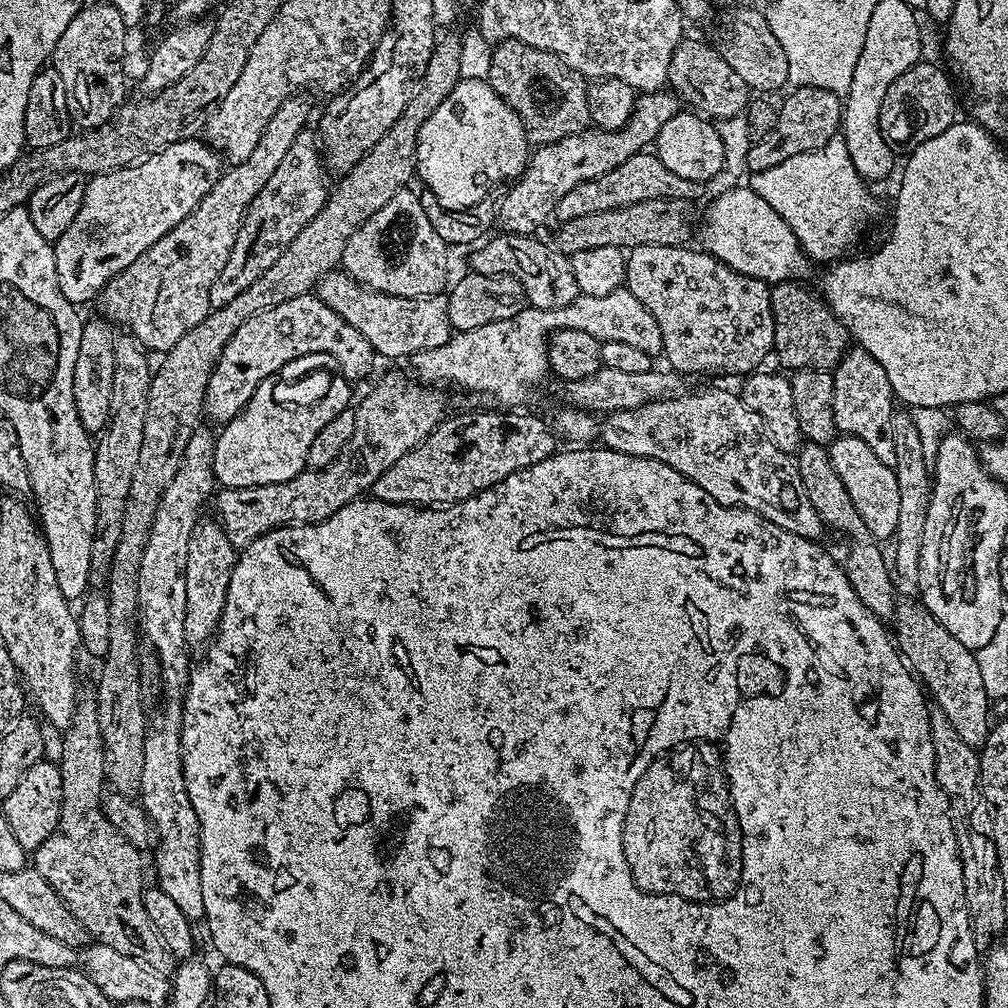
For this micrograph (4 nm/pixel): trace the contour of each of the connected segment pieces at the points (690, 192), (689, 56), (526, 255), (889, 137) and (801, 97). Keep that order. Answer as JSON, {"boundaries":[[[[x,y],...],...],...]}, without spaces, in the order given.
{"boundaries":[[[[645,150],[634,154],[634,158],[626,158],[622,166],[614,166],[610,174],[602,174],[590,182],[582,182],[570,190],[558,202],[554,216],[557,221],[563,222],[572,218],[582,218],[582,214],[598,214],[615,208],[625,208],[631,204],[637,204],[643,200],[683,200],[693,202],[704,196],[705,185],[698,180],[682,178],[673,174],[671,170],[662,166],[655,151]]],[[[685,38],[680,41],[674,58],[670,58],[668,84],[691,111],[716,122],[741,115],[750,103],[750,89],[734,74],[723,51],[700,40]]],[[[492,234],[479,246],[473,247],[471,271],[478,274],[506,274],[517,280],[524,291],[524,299],[538,310],[558,310],[570,306],[580,295],[578,282],[574,279],[572,261],[557,252],[551,243],[535,240],[535,235],[514,236]]],[[[921,60],[905,74],[900,74],[886,90],[879,114],[879,129],[894,152],[907,154],[922,142],[937,137],[957,118],[956,98],[949,76],[938,65]]],[[[814,86],[805,88],[793,87],[792,93],[778,108],[776,129],[769,136],[757,139],[749,146],[746,154],[747,171],[749,173],[770,170],[770,166],[778,166],[778,162],[786,162],[786,158],[794,158],[794,154],[806,154],[810,150],[818,150],[826,146],[842,128],[842,100],[830,90],[818,90]]]]}

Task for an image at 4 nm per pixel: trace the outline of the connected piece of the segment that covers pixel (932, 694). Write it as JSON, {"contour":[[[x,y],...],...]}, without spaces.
{"contour":[[[897,603],[894,643],[908,667],[926,689],[931,703],[940,708],[946,718],[950,718],[954,730],[958,730],[958,735],[962,737],[962,742],[966,742],[966,746],[979,750],[986,742],[990,727],[990,701],[986,686],[982,686],[976,653],[965,641],[954,638],[954,634],[950,634],[950,630],[946,630],[942,622],[929,614],[923,603],[915,603]]]}

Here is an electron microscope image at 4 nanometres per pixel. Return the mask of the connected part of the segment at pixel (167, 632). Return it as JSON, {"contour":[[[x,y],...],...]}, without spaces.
{"contour":[[[193,431],[192,437],[186,442],[186,450],[182,450],[182,458],[178,462],[178,470],[174,473],[174,478],[170,481],[170,486],[162,494],[162,502],[158,504],[158,511],[154,514],[154,526],[150,526],[150,538],[146,542],[146,550],[142,550],[142,566],[138,566],[138,628],[146,639],[152,643],[151,651],[156,657],[158,665],[158,680],[164,683],[164,701],[160,704],[160,709],[151,713],[148,721],[148,733],[146,734],[146,750],[144,751],[144,761],[142,762],[142,782],[138,793],[138,803],[144,807],[144,812],[150,818],[152,827],[156,829],[156,839],[154,841],[154,853],[156,852],[156,880],[155,887],[162,890],[162,894],[178,905],[178,910],[186,914],[186,918],[193,922],[204,920],[204,907],[202,906],[202,870],[200,869],[200,827],[198,826],[198,814],[194,814],[194,806],[190,806],[190,794],[186,790],[186,778],[182,770],[182,750],[180,749],[180,735],[182,734],[182,718],[184,717],[184,692],[188,688],[188,674],[190,663],[188,664],[188,652],[190,645],[186,642],[186,554],[190,554],[190,534],[194,534],[194,526],[197,520],[201,519],[204,503],[211,501],[214,496],[214,489],[217,487],[216,475],[214,474],[214,450],[216,449],[216,436],[213,433]]]}

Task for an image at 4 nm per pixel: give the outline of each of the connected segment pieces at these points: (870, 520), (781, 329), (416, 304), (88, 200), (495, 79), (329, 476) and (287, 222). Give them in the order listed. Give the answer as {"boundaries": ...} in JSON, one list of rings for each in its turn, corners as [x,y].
{"boundaries":[[[[840,434],[827,445],[827,449],[830,462],[838,478],[842,478],[842,486],[846,486],[846,494],[850,494],[850,502],[854,502],[854,510],[858,510],[858,518],[862,518],[869,537],[876,542],[891,541],[896,535],[899,509],[895,467],[882,462],[882,458],[862,442],[862,438]]],[[[783,280],[780,284],[771,285],[770,306],[774,314],[774,342],[772,343],[774,356],[775,359],[780,359],[781,369],[788,368],[784,370],[813,368],[819,372],[831,372],[844,357],[844,353],[848,351],[850,337],[842,326],[842,322],[828,309],[823,299],[817,293],[815,296],[806,285],[807,283],[794,280]]],[[[343,270],[327,272],[316,283],[314,292],[322,302],[326,302],[326,306],[330,306],[330,310],[334,310],[334,314],[346,318],[346,322],[350,322],[350,326],[354,326],[354,330],[358,330],[358,334],[362,334],[366,338],[366,342],[370,342],[372,351],[376,353],[377,357],[383,359],[384,356],[388,360],[400,360],[403,356],[405,358],[417,356],[420,352],[434,350],[438,346],[442,346],[454,334],[450,314],[448,313],[448,298],[444,294],[419,296],[418,298],[382,294],[359,284],[353,276],[349,276]]],[[[193,138],[174,142],[152,156],[146,156],[135,164],[119,168],[113,172],[103,172],[91,177],[84,185],[82,206],[78,206],[78,214],[74,214],[74,222],[70,222],[66,234],[54,242],[56,250],[56,277],[58,290],[66,299],[77,306],[83,306],[87,300],[95,301],[104,287],[111,282],[130,262],[150,250],[158,238],[165,236],[182,218],[186,218],[210,194],[210,190],[218,182],[222,174],[221,153],[218,153],[203,139]]],[[[502,40],[488,60],[486,79],[490,87],[518,114],[533,145],[553,144],[585,132],[592,124],[588,105],[589,85],[562,58],[521,40]]],[[[400,372],[386,373],[365,394],[364,401],[355,405],[354,435],[350,437],[350,442],[346,442],[346,446],[342,446],[342,454],[338,454],[338,458],[330,462],[330,466],[299,472],[297,476],[290,478],[290,482],[274,486],[220,488],[214,496],[217,512],[215,515],[220,525],[224,527],[226,538],[230,540],[233,548],[242,550],[247,544],[275,528],[286,528],[289,524],[320,524],[324,520],[329,520],[351,500],[361,499],[371,490],[374,482],[378,482],[378,478],[386,474],[386,470],[390,470],[390,466],[394,466],[398,458],[402,458],[402,454],[414,450],[414,446],[425,440],[440,425],[440,421],[445,419],[444,396],[435,387],[425,386],[419,379],[409,376],[403,376]]],[[[305,130],[294,138],[294,146],[286,150],[286,158],[278,162],[278,170],[270,174],[270,182],[258,190],[254,202],[244,215],[242,226],[238,230],[238,238],[230,250],[230,258],[226,258],[226,266],[222,266],[222,274],[214,278],[214,286],[210,286],[210,305],[212,308],[226,306],[226,302],[238,298],[250,282],[258,279],[258,274],[266,274],[270,266],[274,266],[277,251],[285,244],[294,242],[302,228],[322,210],[324,201],[330,191],[324,185],[326,168],[322,163],[322,152],[318,140],[311,131]]]]}

